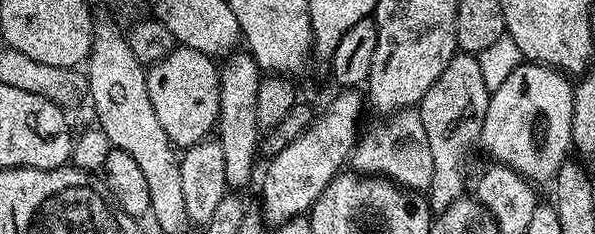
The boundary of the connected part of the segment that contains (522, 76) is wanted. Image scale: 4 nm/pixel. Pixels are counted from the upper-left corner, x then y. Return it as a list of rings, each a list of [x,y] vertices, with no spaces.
[[[520,62],[517,70],[491,93],[481,145],[494,163],[512,168],[532,185],[554,181],[559,167],[568,159],[567,148],[569,152],[572,147],[574,97],[572,81],[559,69],[548,64]]]

